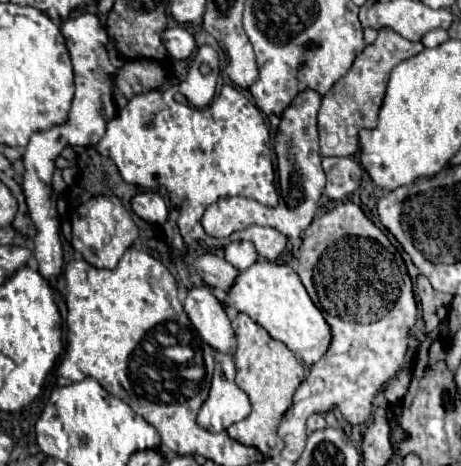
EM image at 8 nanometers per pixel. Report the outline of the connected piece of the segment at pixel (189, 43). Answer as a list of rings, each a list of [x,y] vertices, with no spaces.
[[[176,26],[176,28],[164,30],[162,42],[164,42],[166,50],[170,52],[170,56],[174,60],[186,60],[194,52],[194,48],[196,48],[194,36],[184,26]]]

